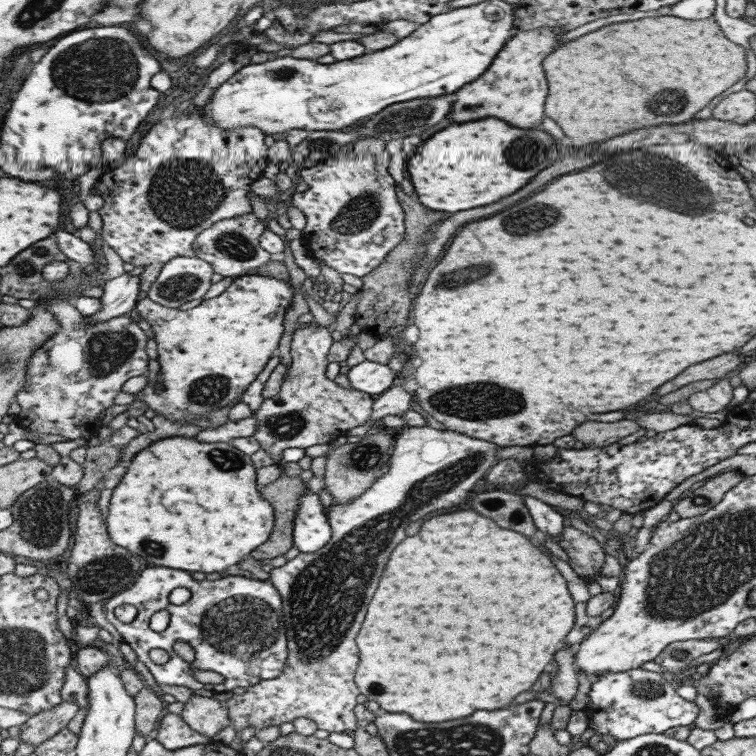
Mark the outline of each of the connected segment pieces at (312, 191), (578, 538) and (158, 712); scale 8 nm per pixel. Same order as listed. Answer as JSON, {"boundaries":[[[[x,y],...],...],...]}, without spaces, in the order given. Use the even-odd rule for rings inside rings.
{"boundaries":[[[[339,150],[337,154],[326,156],[325,160],[314,163],[313,167],[298,167],[298,180],[305,182],[308,188],[303,192],[295,191],[290,200],[306,220],[299,238],[303,242],[306,256],[313,258],[316,263],[321,260],[335,273],[353,274],[361,278],[379,265],[385,255],[401,242],[402,235],[405,235],[405,212],[397,200],[395,182],[387,171],[388,162],[388,154],[362,155]]],[[[567,525],[563,526],[556,543],[567,554],[568,565],[575,574],[584,580],[599,575],[605,553],[593,537]]],[[[146,686],[141,688],[139,692],[135,692],[132,696],[135,704],[134,710],[134,729],[137,734],[147,736],[155,724],[157,719],[162,716],[163,704],[159,693]]]]}

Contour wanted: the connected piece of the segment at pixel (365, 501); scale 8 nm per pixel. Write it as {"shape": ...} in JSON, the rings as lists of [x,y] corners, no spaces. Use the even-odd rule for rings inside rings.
{"shape":[[[403,426],[397,433],[395,438],[395,444],[393,450],[390,451],[391,455],[389,461],[387,462],[387,472],[381,474],[379,478],[375,478],[375,482],[363,492],[359,494],[357,498],[353,498],[351,502],[347,504],[333,504],[329,507],[329,512],[327,513],[327,522],[329,523],[331,529],[331,538],[329,542],[325,542],[325,546],[321,546],[319,550],[311,552],[311,554],[298,553],[294,558],[287,560],[285,564],[279,567],[273,567],[267,575],[269,578],[266,580],[274,586],[275,590],[281,598],[281,618],[282,626],[285,627],[285,638],[287,645],[287,658],[285,658],[285,666],[281,670],[281,674],[277,674],[277,678],[269,678],[269,680],[261,680],[253,686],[245,688],[243,694],[235,694],[228,698],[223,705],[227,708],[227,719],[229,719],[229,726],[231,726],[235,732],[241,732],[242,728],[245,726],[252,726],[254,730],[259,730],[267,726],[279,726],[283,722],[293,722],[296,718],[306,718],[313,721],[316,724],[316,728],[319,730],[326,730],[327,732],[343,732],[343,730],[349,730],[349,732],[354,732],[357,726],[357,720],[355,719],[355,714],[353,713],[353,706],[357,704],[355,698],[359,696],[359,690],[357,686],[353,684],[353,672],[355,672],[355,664],[357,664],[357,648],[355,648],[355,634],[359,630],[359,624],[363,620],[363,614],[365,614],[365,606],[373,594],[373,590],[377,588],[377,580],[383,572],[383,566],[387,562],[387,556],[391,554],[391,550],[395,548],[395,544],[399,540],[405,538],[403,530],[409,522],[413,520],[419,520],[423,518],[425,514],[433,512],[433,510],[439,510],[439,508],[449,508],[450,506],[457,506],[461,502],[468,501],[468,498],[472,495],[471,488],[475,486],[475,482],[479,478],[483,477],[485,470],[489,470],[497,460],[495,460],[495,449],[502,449],[497,447],[497,444],[493,442],[485,442],[477,438],[471,438],[465,436],[465,434],[459,434],[451,430],[432,430],[429,426]],[[363,570],[367,570],[367,578],[357,578]]]}

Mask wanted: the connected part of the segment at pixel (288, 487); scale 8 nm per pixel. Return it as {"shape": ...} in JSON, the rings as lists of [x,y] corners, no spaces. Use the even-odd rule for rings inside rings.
{"shape":[[[283,476],[258,487],[259,494],[273,507],[273,528],[263,546],[259,546],[251,558],[263,560],[285,554],[292,543],[293,518],[301,494],[307,491],[303,481],[296,476]]]}

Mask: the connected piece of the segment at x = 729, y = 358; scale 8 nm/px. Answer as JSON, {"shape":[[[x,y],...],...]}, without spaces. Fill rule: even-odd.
{"shape":[[[721,354],[721,356],[715,356],[711,360],[705,360],[705,362],[699,362],[699,364],[693,364],[693,366],[687,366],[677,378],[665,382],[663,386],[657,388],[657,394],[667,394],[667,392],[673,392],[677,390],[679,386],[685,386],[689,382],[695,382],[695,380],[711,380],[711,378],[721,379],[727,375],[727,372],[735,370],[739,366],[739,356],[735,354]]]}

